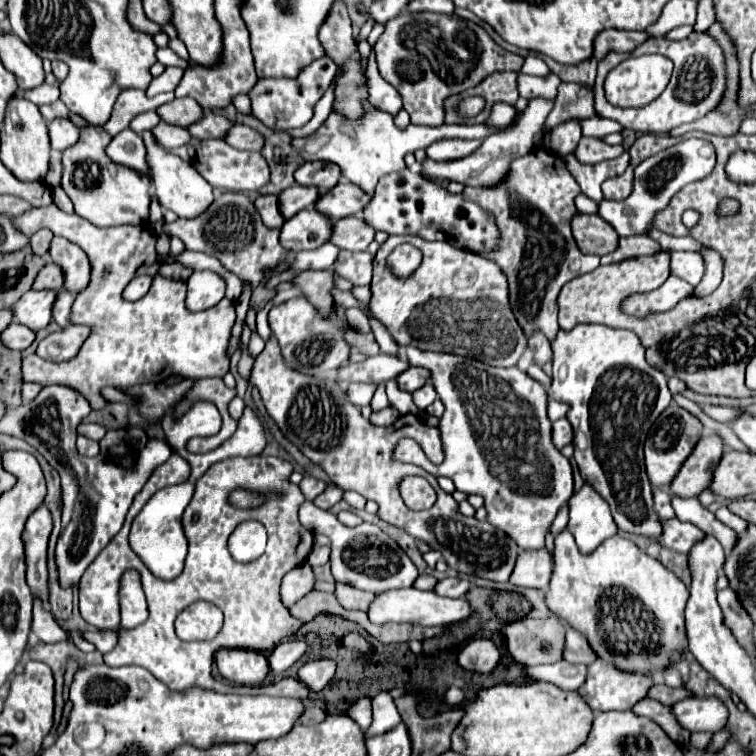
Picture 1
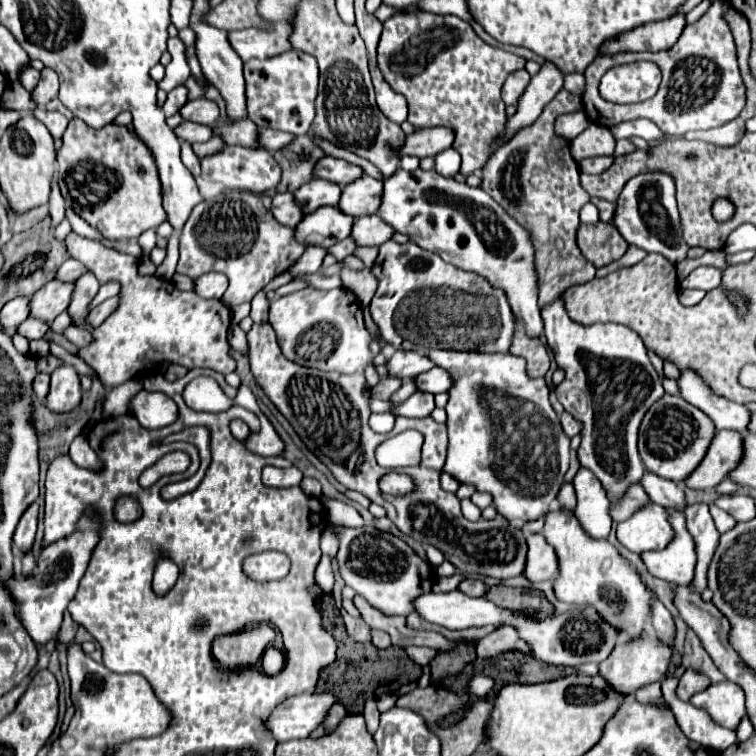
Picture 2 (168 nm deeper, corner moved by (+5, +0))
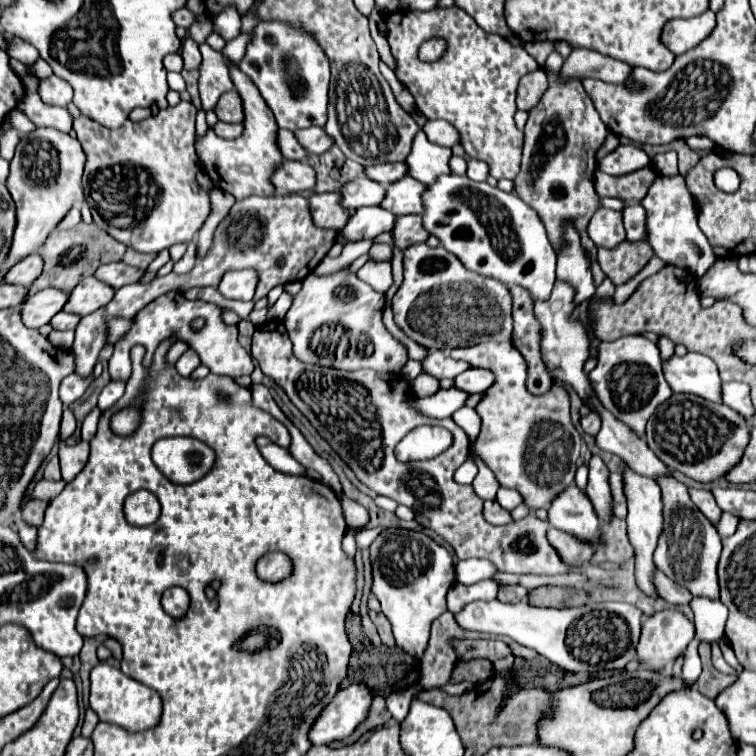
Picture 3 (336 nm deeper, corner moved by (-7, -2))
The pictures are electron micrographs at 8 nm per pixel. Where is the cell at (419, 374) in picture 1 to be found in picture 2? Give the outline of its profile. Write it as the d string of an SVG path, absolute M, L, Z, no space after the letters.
M432 368L420 376L414 378L414 384L420 392L430 392L430 394L438 394L438 392L446 392L452 386L452 378L446 370L442 368Z

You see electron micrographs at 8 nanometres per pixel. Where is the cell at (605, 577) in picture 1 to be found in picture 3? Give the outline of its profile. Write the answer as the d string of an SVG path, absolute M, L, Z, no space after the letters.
M576 484L552 498L548 504L548 520L550 526L570 532L580 540L598 542L600 538L600 520L592 508L592 502L588 502L588 496Z

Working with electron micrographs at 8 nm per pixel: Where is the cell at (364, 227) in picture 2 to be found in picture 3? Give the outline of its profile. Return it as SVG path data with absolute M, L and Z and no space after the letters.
M398 216L392 234L394 234L394 246L398 246L400 250L406 250L408 246L418 242L426 242L430 236L428 230L424 230L420 216Z

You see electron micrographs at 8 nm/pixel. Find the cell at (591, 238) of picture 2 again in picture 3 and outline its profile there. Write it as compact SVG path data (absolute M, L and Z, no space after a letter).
M622 242L614 250L598 248L598 264L602 272L616 284L628 282L628 278L636 276L648 260L654 256L652 246L648 242Z

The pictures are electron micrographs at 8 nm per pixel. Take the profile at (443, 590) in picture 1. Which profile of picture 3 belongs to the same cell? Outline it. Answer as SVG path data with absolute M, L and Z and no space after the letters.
M502 586L498 600L508 602L508 604L516 604L516 602L526 600L526 596L528 596L528 588L524 588L524 586Z

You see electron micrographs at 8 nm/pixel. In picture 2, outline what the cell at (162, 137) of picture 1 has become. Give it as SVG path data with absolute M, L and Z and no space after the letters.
M182 122L178 128L174 128L174 134L180 142L196 144L196 142L208 142L212 138L212 128L196 122Z

